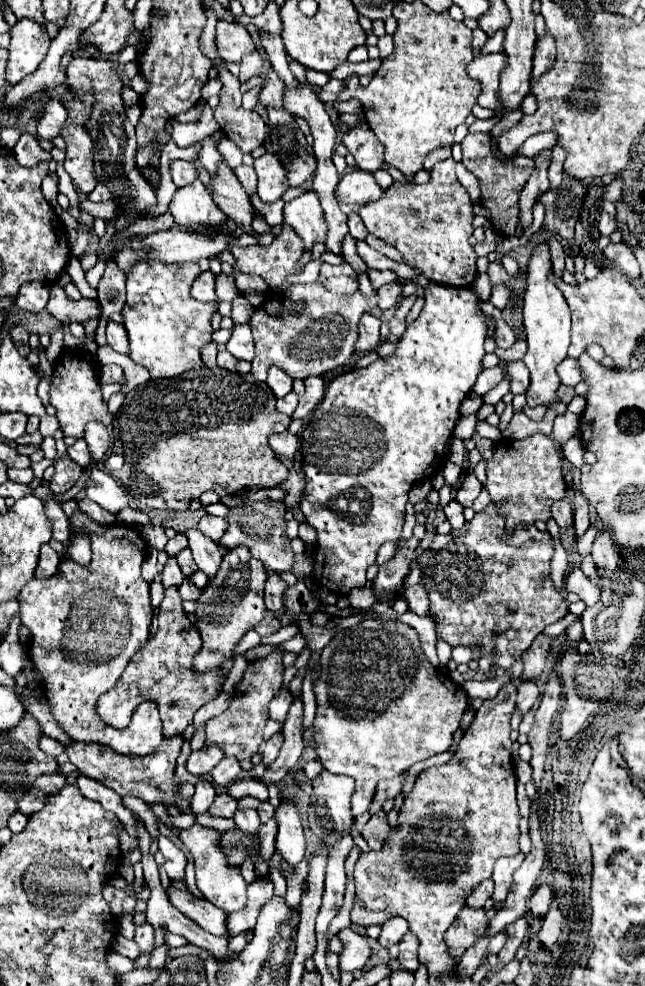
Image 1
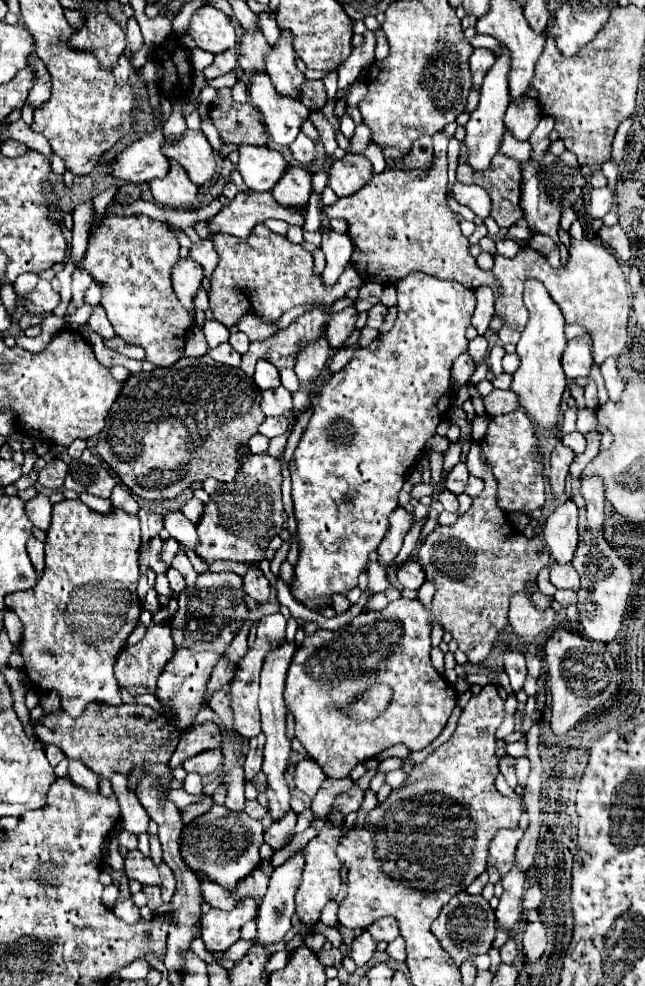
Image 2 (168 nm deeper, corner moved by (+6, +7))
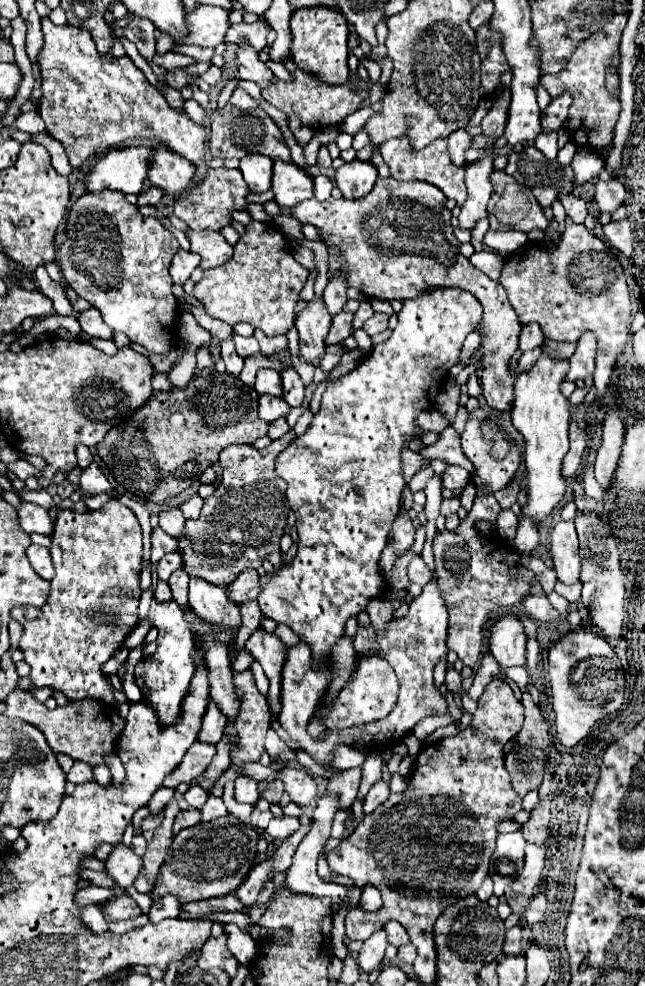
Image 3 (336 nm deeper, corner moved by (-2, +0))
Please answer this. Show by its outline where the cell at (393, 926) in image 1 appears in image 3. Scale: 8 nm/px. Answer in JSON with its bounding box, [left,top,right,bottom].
[384,920,410,948]

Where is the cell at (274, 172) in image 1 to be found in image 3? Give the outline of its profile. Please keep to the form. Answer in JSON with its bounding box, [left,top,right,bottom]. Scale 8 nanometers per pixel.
[238,154,272,192]

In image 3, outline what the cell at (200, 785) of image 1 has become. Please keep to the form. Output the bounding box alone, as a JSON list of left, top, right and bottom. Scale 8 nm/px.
[184,784,208,808]

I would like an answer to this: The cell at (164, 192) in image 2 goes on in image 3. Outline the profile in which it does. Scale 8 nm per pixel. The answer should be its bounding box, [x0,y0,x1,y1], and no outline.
[148,144,194,196]

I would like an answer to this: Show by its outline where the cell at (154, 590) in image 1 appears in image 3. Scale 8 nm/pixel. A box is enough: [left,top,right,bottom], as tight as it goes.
[134,600,196,726]

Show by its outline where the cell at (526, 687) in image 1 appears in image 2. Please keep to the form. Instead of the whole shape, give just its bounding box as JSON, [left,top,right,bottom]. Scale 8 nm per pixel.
[504,651,528,693]

